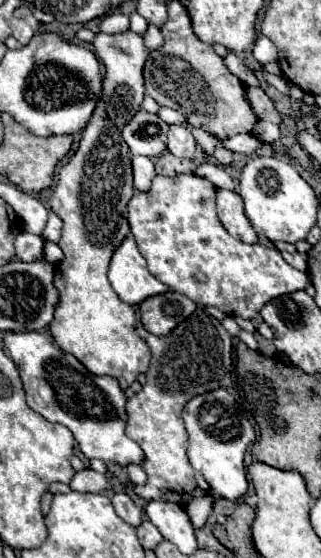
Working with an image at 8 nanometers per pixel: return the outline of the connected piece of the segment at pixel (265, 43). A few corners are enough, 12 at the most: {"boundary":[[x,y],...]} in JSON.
{"boundary":[[258,37],[252,51],[258,63],[278,61],[276,45]]}

